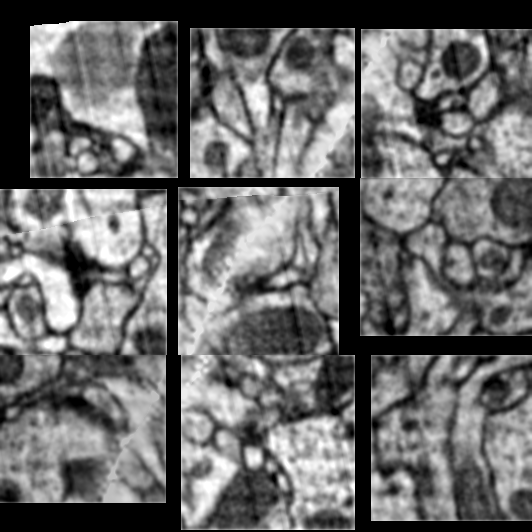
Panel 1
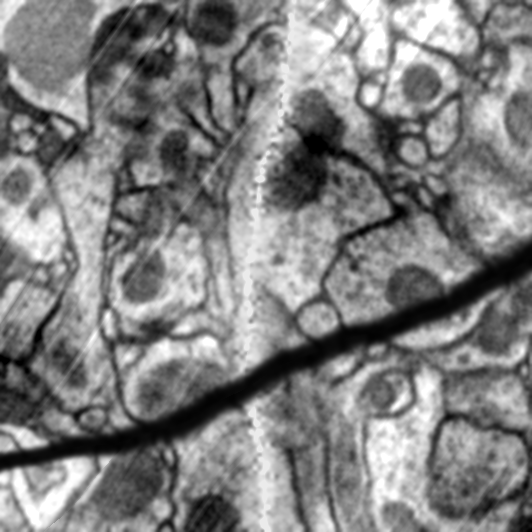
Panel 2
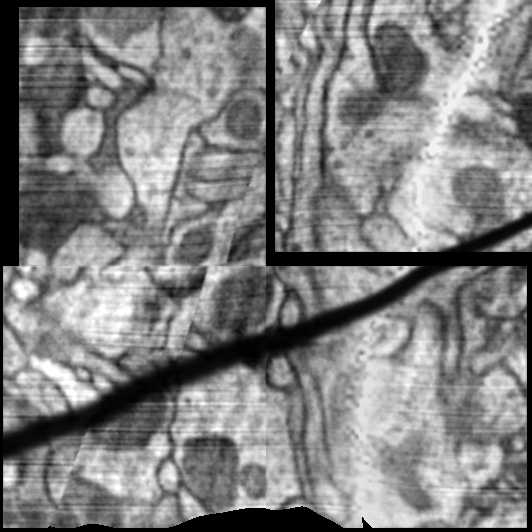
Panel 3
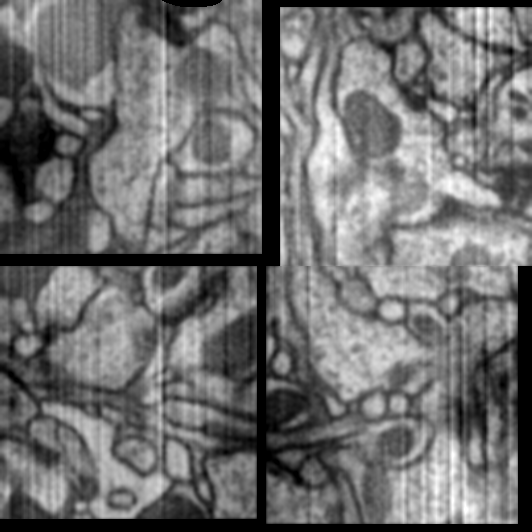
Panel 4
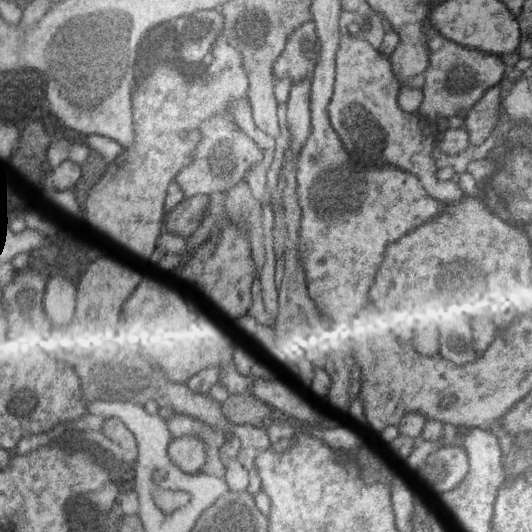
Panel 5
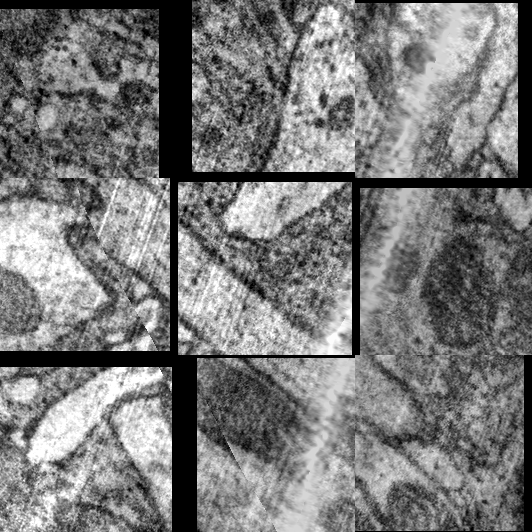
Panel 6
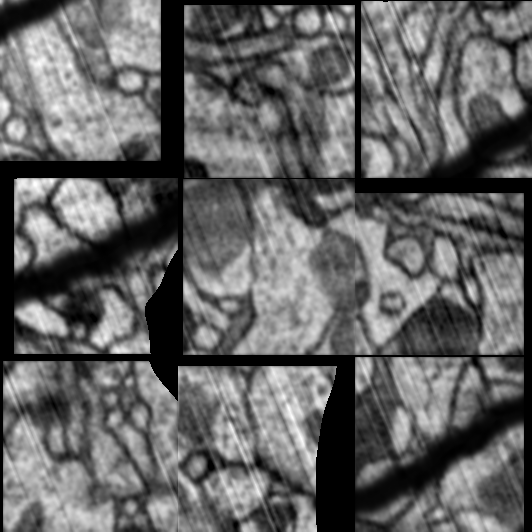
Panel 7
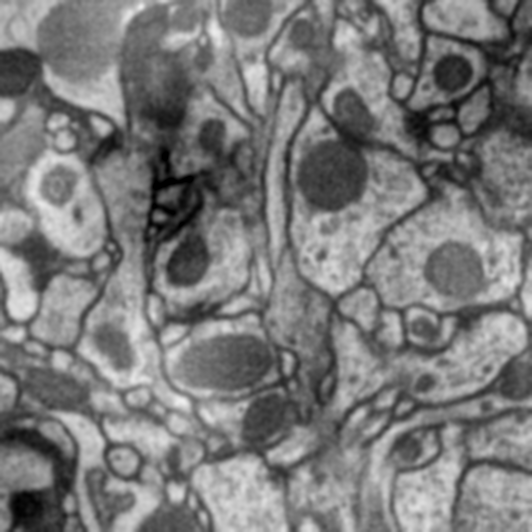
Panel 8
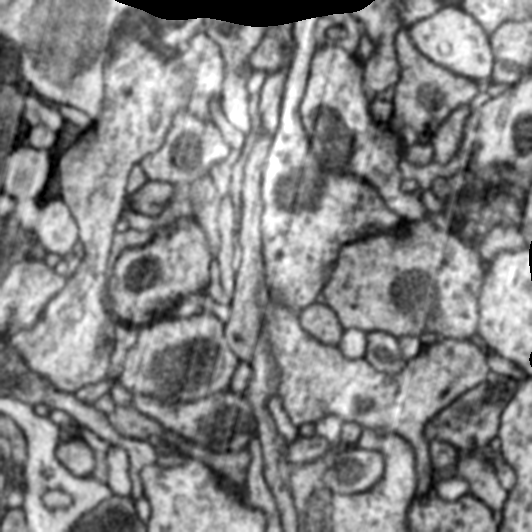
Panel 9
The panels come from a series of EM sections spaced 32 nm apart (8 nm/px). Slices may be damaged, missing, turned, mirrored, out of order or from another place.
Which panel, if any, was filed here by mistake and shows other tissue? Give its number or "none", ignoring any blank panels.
6

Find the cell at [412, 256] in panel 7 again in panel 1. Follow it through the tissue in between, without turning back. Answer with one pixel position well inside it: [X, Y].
[197, 426]

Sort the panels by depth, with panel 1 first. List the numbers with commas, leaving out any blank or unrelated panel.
1, 8, 2, 5, 9, 3, 4, 7

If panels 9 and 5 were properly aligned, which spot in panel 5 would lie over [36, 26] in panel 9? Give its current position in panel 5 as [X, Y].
[63, 52]

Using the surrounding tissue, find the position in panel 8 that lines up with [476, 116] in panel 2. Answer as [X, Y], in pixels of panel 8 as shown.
[507, 96]

